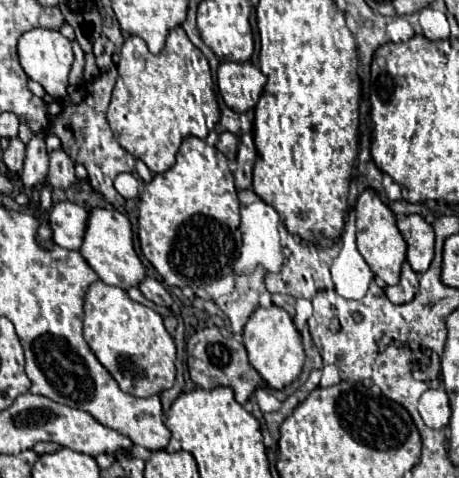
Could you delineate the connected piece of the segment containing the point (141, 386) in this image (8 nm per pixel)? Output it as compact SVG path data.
M101 279L85 293L83 335L99 363L111 373L119 387L135 397L159 395L175 383L175 341L163 325L163 317L129 299L121 287L111 287Z

